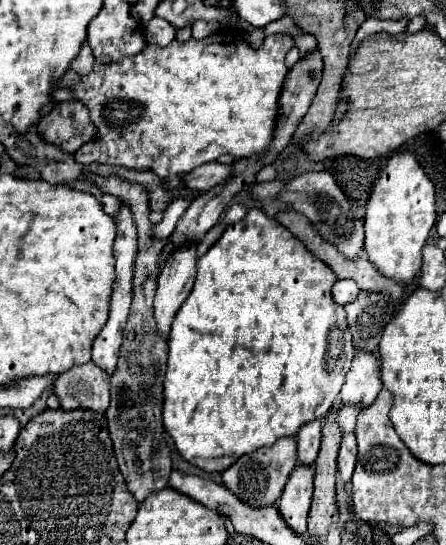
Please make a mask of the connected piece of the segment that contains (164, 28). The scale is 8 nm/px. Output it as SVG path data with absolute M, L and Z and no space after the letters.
M154 16L144 26L144 36L146 36L146 42L148 44L166 46L166 44L170 44L174 40L174 34L176 34L176 28L170 22L166 22L166 20L158 18L158 16Z

